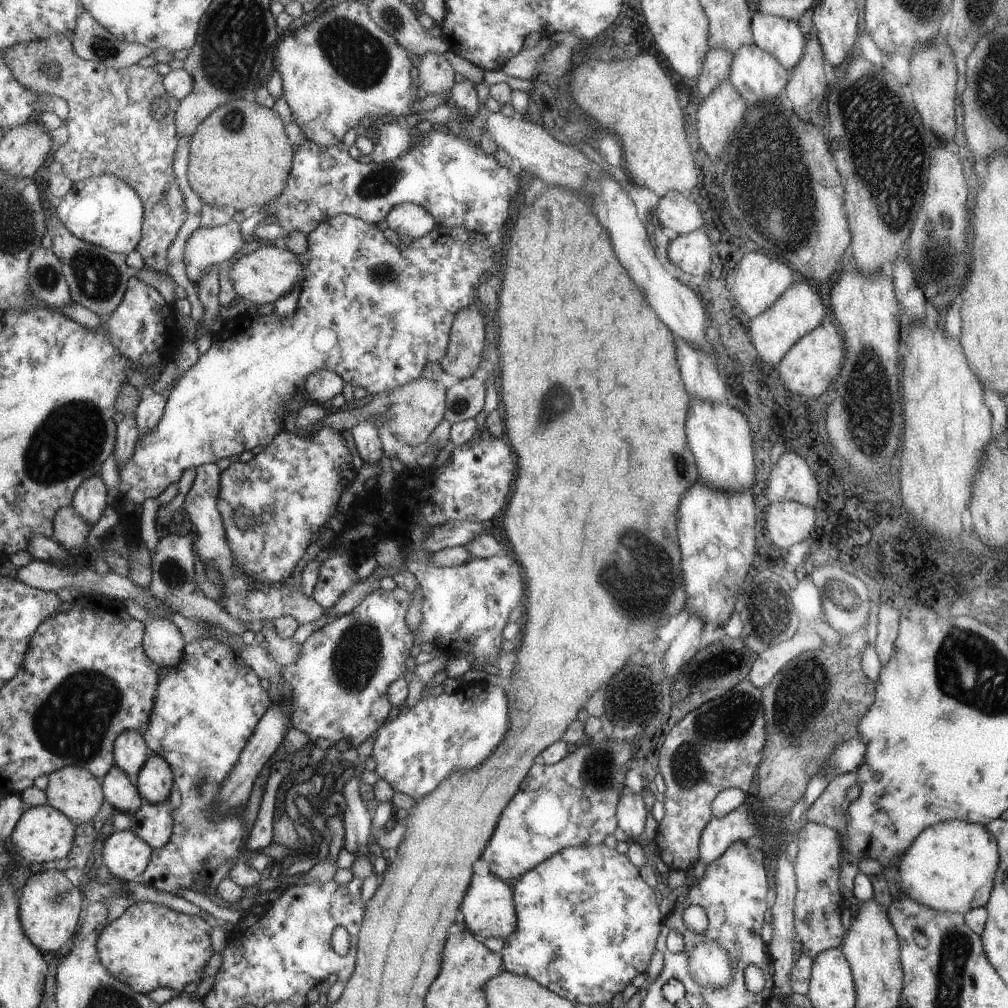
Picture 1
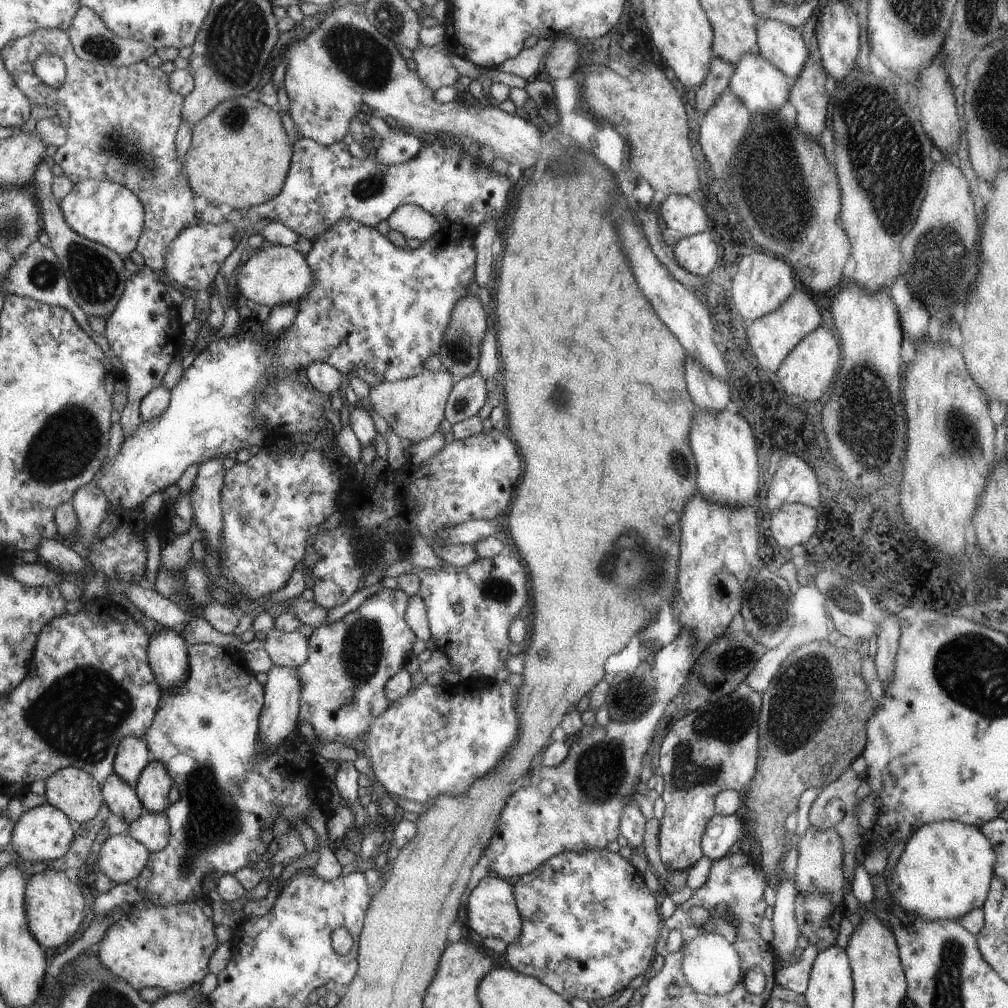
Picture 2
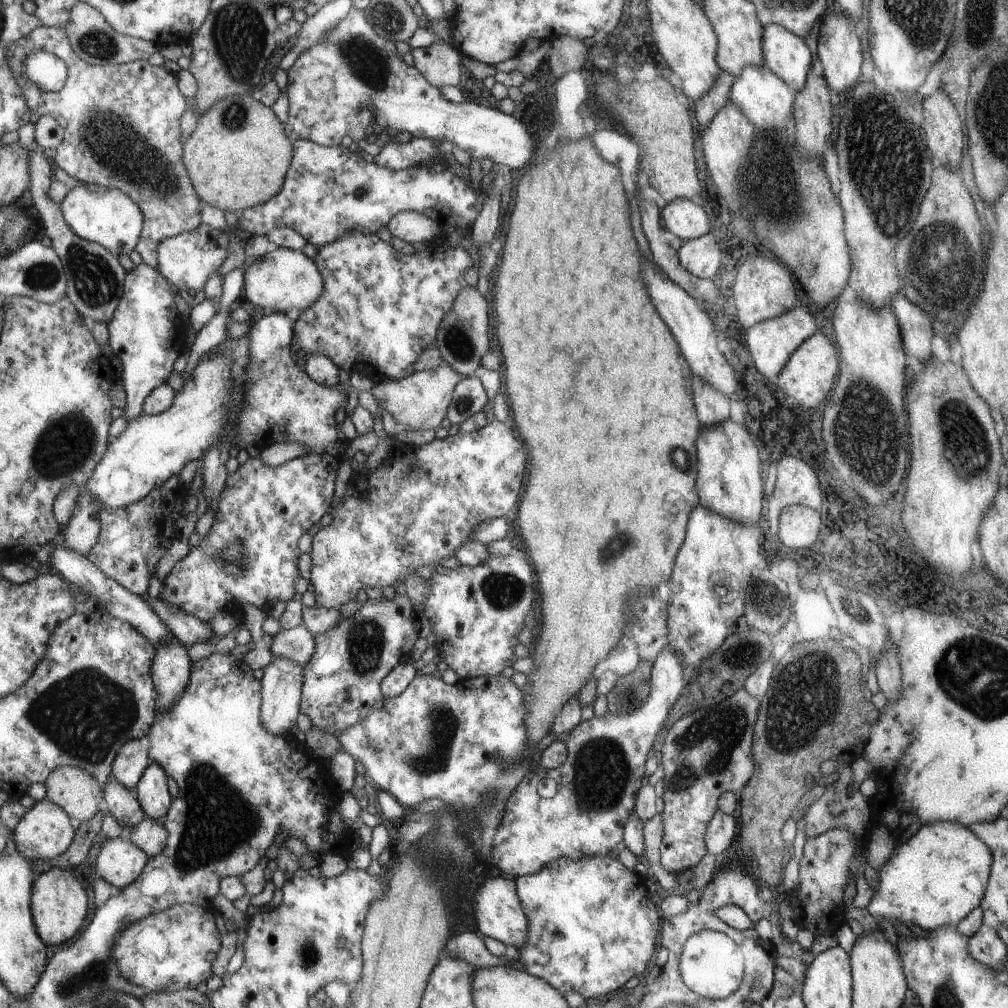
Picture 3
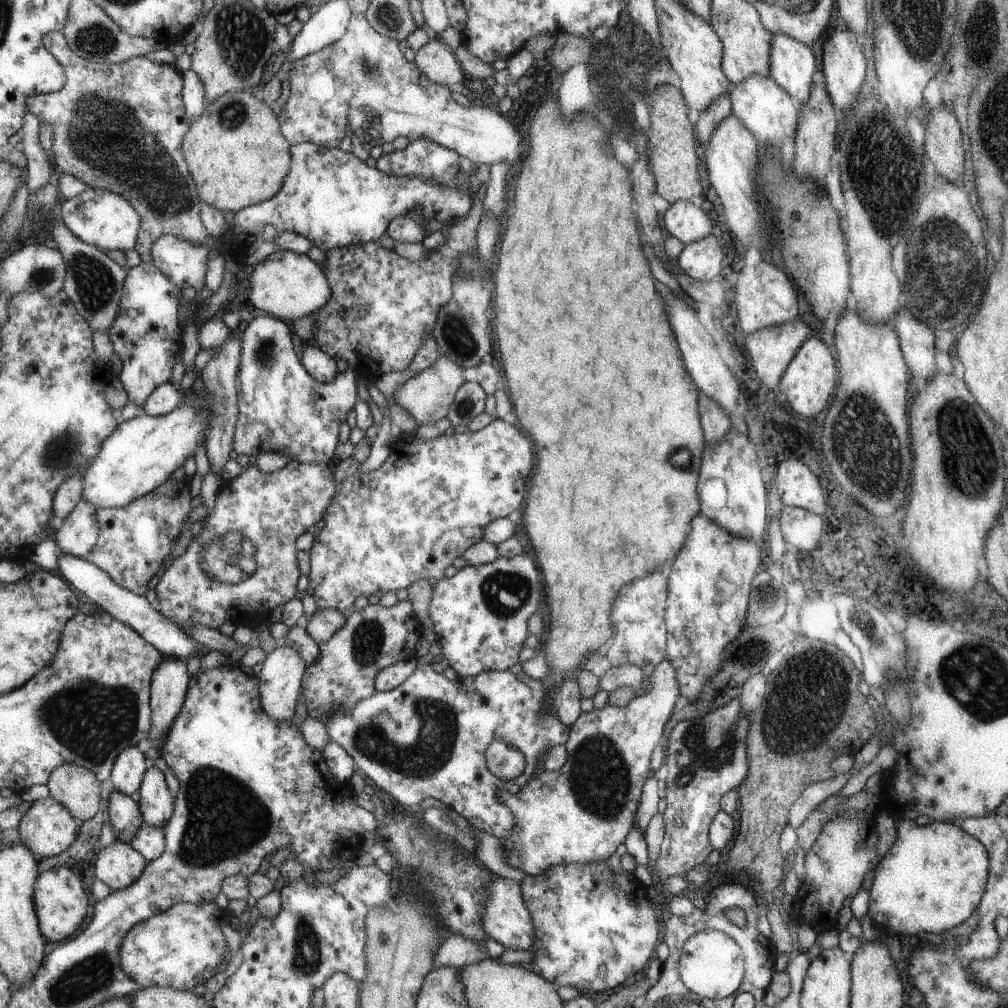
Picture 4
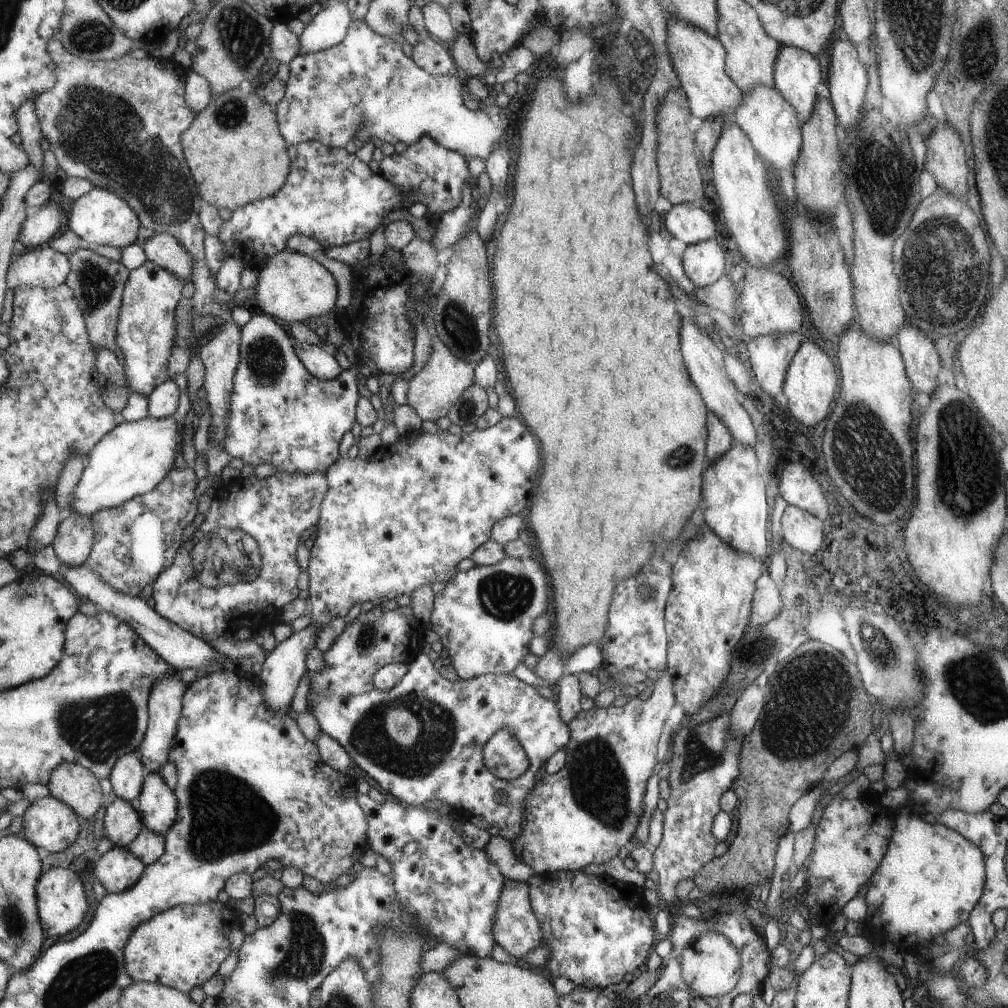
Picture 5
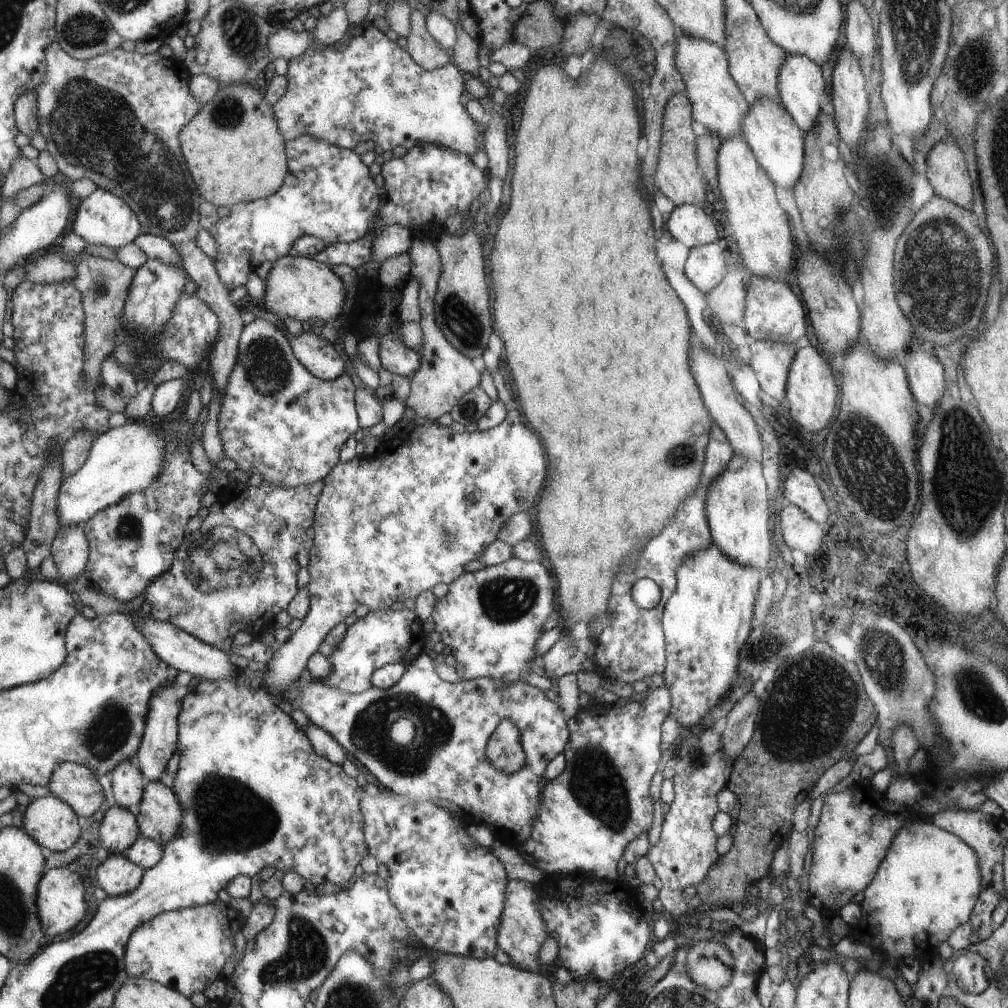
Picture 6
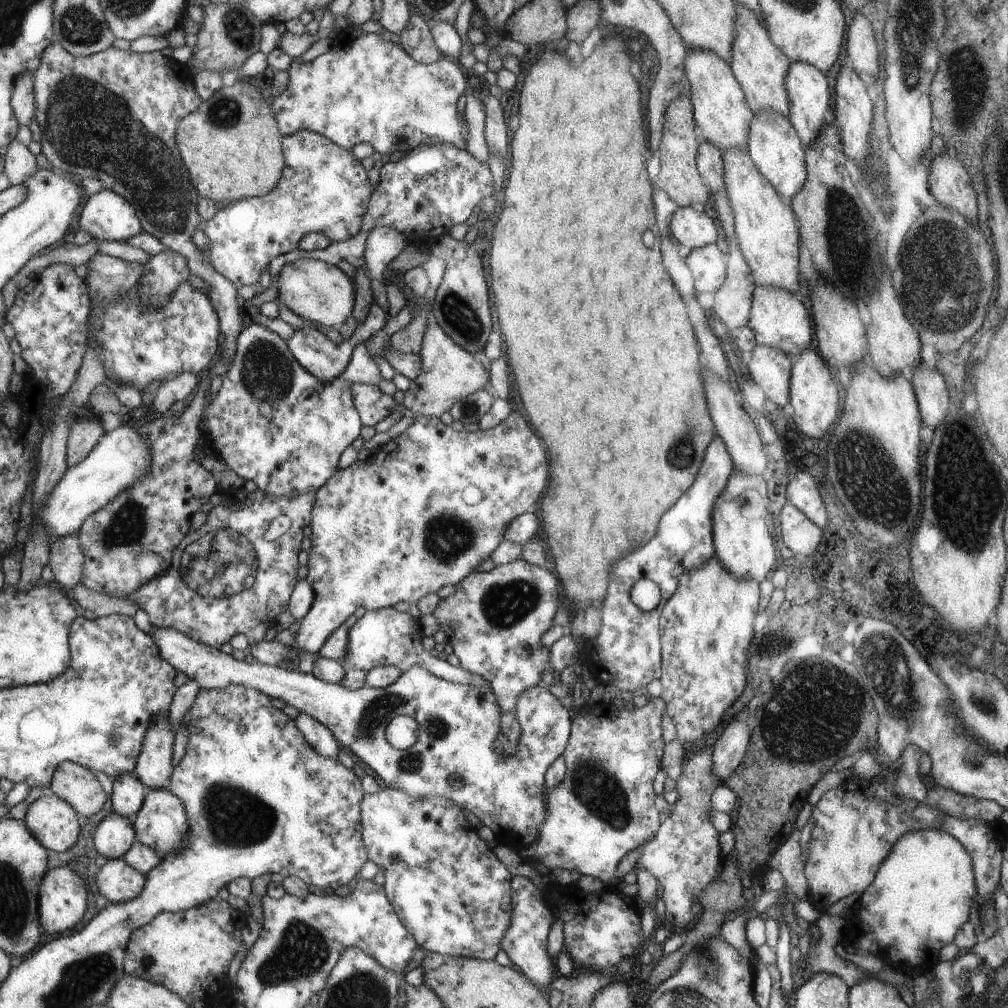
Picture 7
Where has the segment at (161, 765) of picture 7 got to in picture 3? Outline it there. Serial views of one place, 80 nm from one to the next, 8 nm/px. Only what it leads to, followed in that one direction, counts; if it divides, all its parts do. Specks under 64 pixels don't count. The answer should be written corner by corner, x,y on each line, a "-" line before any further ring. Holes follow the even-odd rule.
179,639
157,646
152,676
158,690
157,716
168,711
185,694
194,664
187,654
188,647

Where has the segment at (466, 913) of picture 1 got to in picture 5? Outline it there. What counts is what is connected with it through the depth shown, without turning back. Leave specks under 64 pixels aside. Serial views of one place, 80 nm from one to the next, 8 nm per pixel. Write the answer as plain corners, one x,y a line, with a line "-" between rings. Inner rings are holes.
506,879
502,884
501,896
494,912
491,932
494,942
508,952
518,963
525,953
539,946
542,938
541,925
530,905
530,893
525,881

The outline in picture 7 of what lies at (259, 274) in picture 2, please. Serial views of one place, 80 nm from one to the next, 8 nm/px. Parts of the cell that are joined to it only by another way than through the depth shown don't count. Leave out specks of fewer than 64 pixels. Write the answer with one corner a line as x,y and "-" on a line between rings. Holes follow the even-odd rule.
301,257
285,264
278,272
277,296
273,301
277,308
285,306
302,320
336,328
350,315
354,300
352,284
351,279
336,265

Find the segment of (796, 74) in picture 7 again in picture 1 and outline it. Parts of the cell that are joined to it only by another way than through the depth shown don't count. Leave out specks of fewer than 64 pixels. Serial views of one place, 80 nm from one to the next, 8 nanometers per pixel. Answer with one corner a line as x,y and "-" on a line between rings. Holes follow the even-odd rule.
755,11
751,15
750,25
753,43
771,53
783,68
791,71
801,59
804,45
797,22

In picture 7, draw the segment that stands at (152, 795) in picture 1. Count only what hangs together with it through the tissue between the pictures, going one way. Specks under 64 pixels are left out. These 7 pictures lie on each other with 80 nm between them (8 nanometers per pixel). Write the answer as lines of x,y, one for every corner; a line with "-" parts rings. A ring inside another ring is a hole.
167,788
151,789
141,810
135,815
137,842
153,847
162,856
162,860
169,853
178,853
190,841
190,817
185,808
184,802

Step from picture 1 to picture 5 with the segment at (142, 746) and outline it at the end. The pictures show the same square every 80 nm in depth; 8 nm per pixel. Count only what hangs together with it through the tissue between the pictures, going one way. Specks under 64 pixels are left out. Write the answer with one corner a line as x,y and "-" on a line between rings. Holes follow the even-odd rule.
133,751
123,755
115,763
109,779
116,796
136,803
143,790
147,774
148,771
143,761

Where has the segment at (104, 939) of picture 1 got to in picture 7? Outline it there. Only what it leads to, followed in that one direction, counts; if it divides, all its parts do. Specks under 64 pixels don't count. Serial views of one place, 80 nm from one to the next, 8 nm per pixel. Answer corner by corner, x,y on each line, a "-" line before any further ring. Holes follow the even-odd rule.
219,897
184,911
162,912
131,935
124,955
126,974
165,985
179,993
189,1004
193,1004
195,1000
202,1000
209,1006
227,1004
219,999
219,994
228,992
227,967
241,944
240,930
245,926
247,917
246,912
233,909
229,902

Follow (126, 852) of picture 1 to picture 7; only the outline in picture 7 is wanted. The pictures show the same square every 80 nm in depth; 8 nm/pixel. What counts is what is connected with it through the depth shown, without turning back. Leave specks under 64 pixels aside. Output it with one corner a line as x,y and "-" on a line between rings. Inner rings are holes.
124,857
108,860
97,874
97,885
99,891
111,903
124,903
136,896
139,896
145,888
146,876
133,868

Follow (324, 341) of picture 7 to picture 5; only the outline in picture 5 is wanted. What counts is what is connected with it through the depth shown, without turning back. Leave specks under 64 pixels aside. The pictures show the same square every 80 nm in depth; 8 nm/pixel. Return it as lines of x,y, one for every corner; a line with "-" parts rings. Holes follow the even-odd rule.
296,342
295,350
307,372
319,380
334,379
342,371
326,344
317,346

